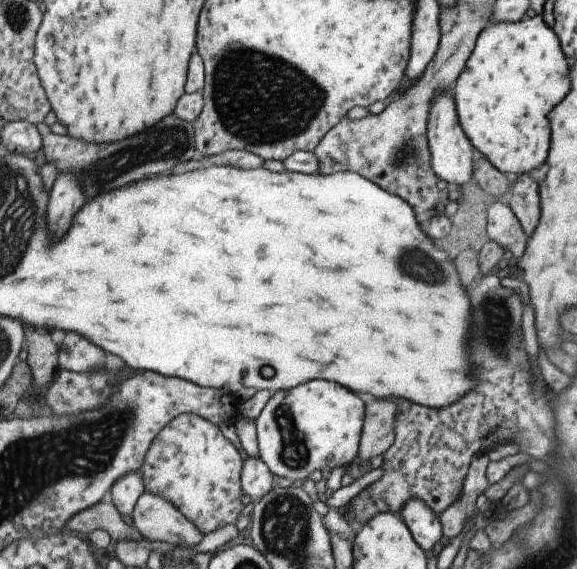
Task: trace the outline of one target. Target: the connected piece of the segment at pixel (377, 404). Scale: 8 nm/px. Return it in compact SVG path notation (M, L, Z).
M368 400L367 419L360 442L359 457L364 461L383 456L395 442L395 419L399 406L388 400Z

